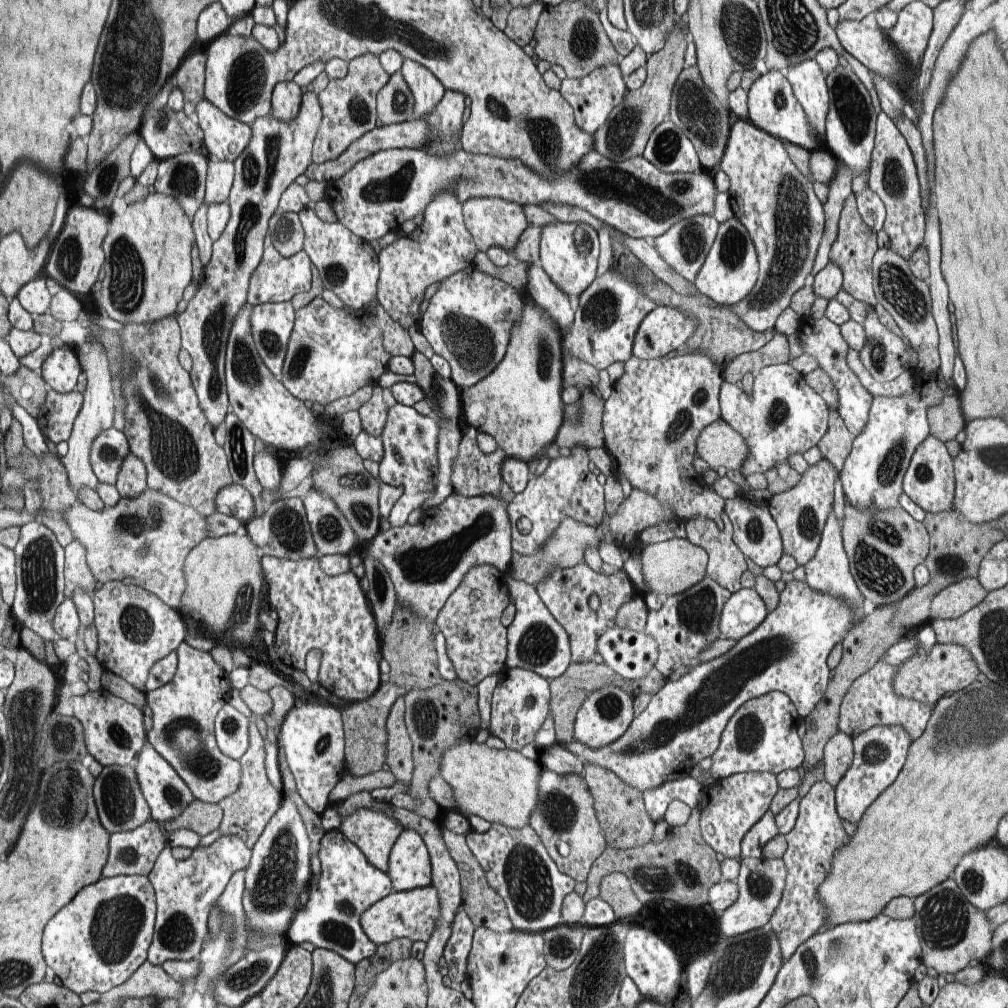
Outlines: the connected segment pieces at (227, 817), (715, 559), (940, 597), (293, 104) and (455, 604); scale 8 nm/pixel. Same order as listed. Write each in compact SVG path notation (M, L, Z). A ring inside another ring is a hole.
M232 688L230 699L227 702L237 710L240 710L250 720L250 726L248 726L248 750L244 752L244 756L239 760L240 766L242 766L240 768L240 772L242 772L240 788L234 794L230 794L228 798L224 798L223 803L218 803L222 808L222 817L224 818L221 826L218 827L218 836L222 837L232 834L232 836L238 836L240 840L244 840L246 844L253 847L260 836L264 834L270 819L281 810L284 792L278 792L278 788L274 788L272 781L269 779L268 769L265 764L265 739L262 738L258 728L256 728L256 723L252 716L253 713L242 700L240 691Z
M722 515L719 521L693 518L686 521L685 528L687 539L709 553L708 574L733 594L743 588L742 578L748 571L748 566L745 553L738 548L736 542L732 542L732 524L728 517Z
M974 576L952 583L943 588L932 600L930 621L936 618L958 618L974 606L978 606L987 594L988 590Z
M294 80L278 82L272 94L272 116L276 116L278 120L296 118L304 96L302 92L302 88Z
M492 564L470 568L461 586L450 595L435 620L446 640L446 652L457 670L457 678L477 686L486 676L504 670L508 658L508 629L500 624L500 616L510 604L505 571Z

